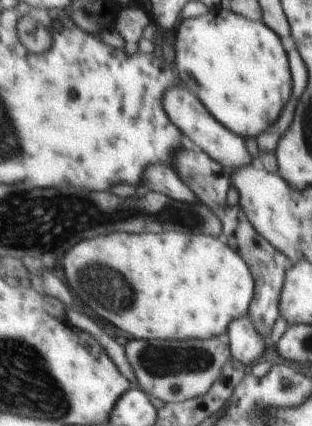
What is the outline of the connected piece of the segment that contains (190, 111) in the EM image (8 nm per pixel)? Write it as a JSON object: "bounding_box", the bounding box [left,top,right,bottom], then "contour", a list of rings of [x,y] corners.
{"bounding_box":[164,83,250,169],"contour":[[[182,83],[174,85],[172,89],[168,89],[164,93],[164,99],[166,99],[166,113],[168,117],[174,121],[174,125],[178,129],[182,129],[182,133],[192,141],[196,143],[202,151],[206,151],[216,163],[220,163],[222,167],[226,169],[236,169],[240,165],[248,165],[250,163],[250,155],[246,150],[245,139],[242,141],[242,137],[238,137],[235,133],[232,133],[229,129],[226,129],[217,119],[214,119],[206,107],[198,101],[198,97],[194,97]]]}

